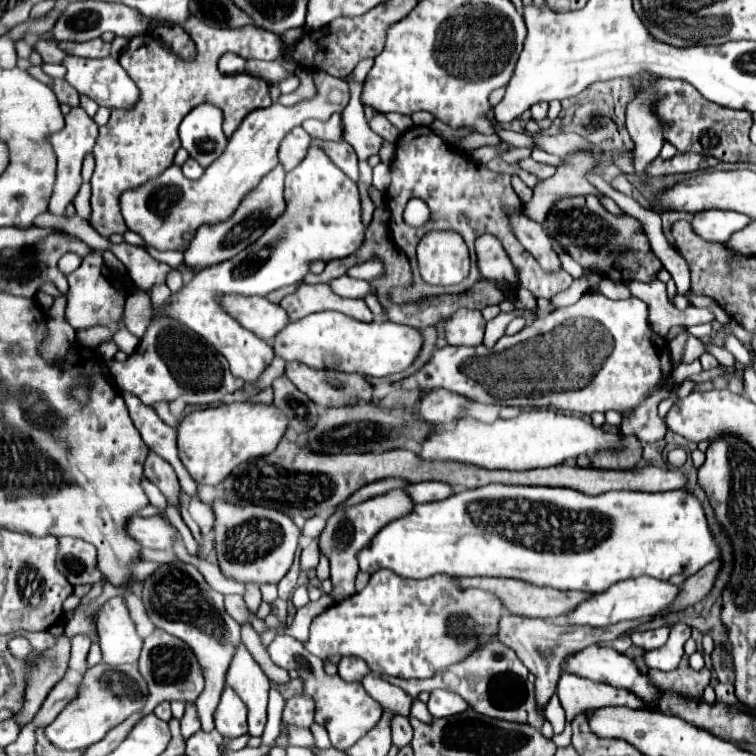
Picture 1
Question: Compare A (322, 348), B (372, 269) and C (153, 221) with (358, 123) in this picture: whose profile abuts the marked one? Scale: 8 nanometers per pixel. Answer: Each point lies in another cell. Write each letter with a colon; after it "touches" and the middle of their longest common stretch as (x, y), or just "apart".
A: apart
B: apart
C: touches (349, 94)

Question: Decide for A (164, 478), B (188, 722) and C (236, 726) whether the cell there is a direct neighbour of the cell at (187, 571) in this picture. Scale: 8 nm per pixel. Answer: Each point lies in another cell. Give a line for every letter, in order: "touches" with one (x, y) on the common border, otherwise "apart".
A: apart
B: touches (197, 715)
C: touches (216, 707)

